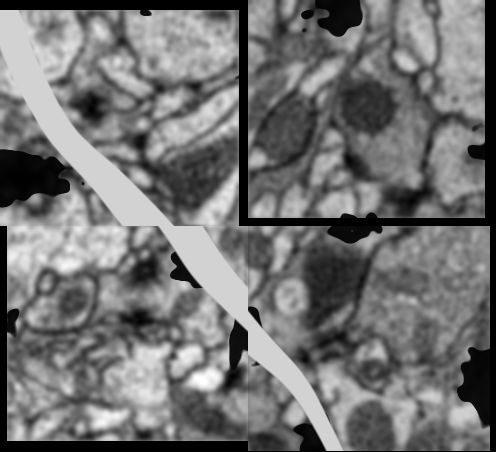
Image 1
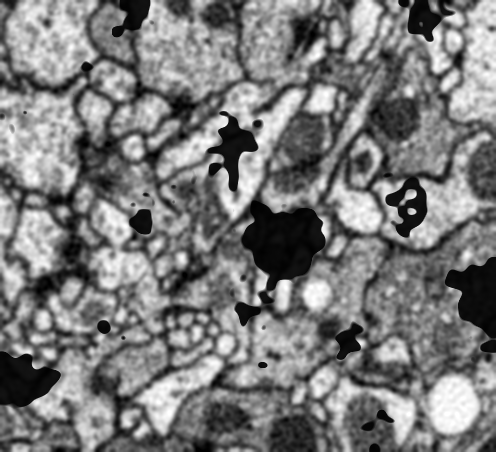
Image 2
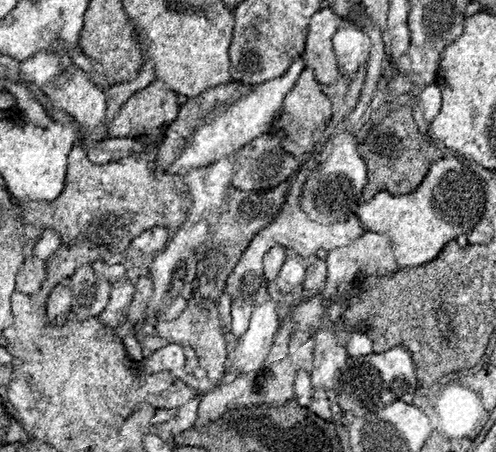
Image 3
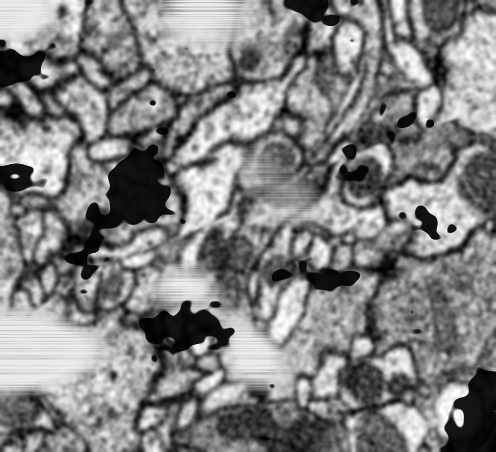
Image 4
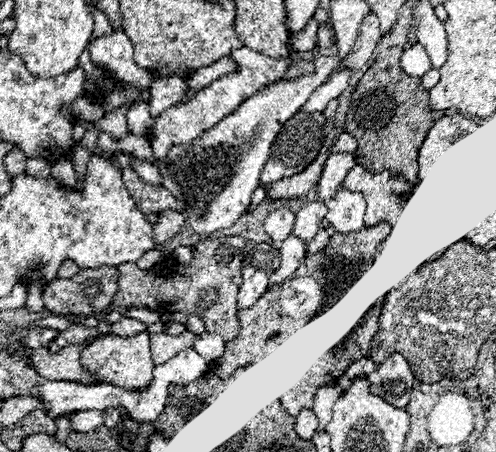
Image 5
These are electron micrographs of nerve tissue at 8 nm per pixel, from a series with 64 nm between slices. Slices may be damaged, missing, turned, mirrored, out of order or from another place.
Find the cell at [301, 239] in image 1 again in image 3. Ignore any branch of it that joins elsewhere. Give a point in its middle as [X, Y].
[315, 279]

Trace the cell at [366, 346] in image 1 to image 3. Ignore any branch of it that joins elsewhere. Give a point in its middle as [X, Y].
[365, 385]

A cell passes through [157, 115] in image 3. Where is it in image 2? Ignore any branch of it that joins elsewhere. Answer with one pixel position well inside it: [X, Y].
[143, 116]

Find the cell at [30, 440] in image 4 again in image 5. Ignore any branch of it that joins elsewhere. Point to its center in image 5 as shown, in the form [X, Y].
[12, 411]

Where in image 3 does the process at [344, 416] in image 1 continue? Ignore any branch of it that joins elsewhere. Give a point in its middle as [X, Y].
[387, 444]

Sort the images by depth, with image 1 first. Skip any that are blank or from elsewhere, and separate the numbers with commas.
1, 5, 2, 4, 3

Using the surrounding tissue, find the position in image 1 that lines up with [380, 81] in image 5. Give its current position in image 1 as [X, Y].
[371, 75]

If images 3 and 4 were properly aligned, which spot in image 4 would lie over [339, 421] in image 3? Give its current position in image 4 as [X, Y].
[338, 422]

